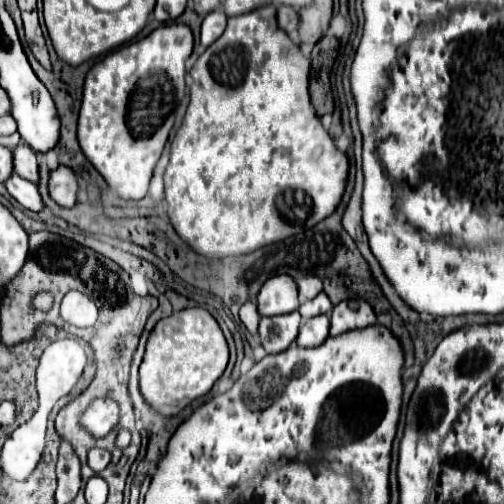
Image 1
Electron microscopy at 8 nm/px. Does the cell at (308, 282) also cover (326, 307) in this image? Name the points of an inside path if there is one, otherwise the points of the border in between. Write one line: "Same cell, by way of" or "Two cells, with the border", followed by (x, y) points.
Two cells, with the border (300, 303), (313, 299), (314, 297), (316, 297), (316, 295), (318, 295), (318, 293), (321, 293), (323, 290)

